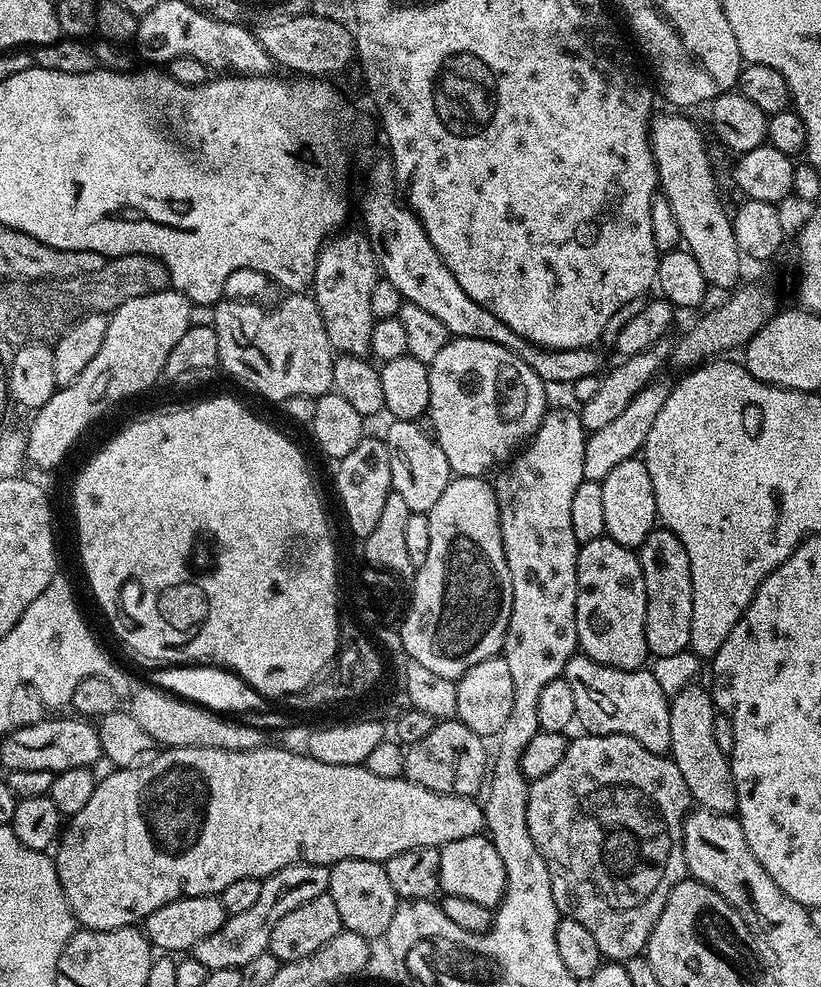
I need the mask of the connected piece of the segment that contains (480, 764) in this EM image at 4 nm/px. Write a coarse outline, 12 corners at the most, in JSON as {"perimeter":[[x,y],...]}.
{"perimeter":[[455,718],[407,745],[404,776],[475,797],[490,772],[485,737]]}

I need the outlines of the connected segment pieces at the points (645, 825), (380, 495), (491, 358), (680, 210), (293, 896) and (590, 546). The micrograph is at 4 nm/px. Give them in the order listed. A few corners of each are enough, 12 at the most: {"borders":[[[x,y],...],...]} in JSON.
{"borders":[[[580,734],[528,785],[556,908],[601,957],[647,949],[670,894],[658,798],[675,762]],[[365,434],[335,461],[336,496],[357,538],[393,492],[390,454]],[[494,342],[428,365],[431,431],[456,476],[511,461],[549,389]],[[684,114],[650,124],[659,191],[708,285],[742,257],[708,148]],[[291,864],[263,877],[258,902],[195,946],[209,969],[267,952],[290,910],[327,893],[330,867]],[[576,554],[576,642],[608,668],[650,660],[639,555]]]}

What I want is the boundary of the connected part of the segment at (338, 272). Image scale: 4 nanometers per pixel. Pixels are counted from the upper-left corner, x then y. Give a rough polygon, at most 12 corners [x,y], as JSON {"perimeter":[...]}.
{"perimeter":[[363,231],[318,254],[310,285],[333,353],[370,353],[378,279]]}

